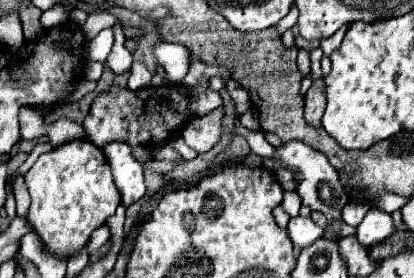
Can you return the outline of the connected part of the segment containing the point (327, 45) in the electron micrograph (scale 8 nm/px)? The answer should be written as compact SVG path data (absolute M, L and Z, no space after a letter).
M342 26L334 36L330 36L330 38L326 38L326 40L320 42L320 48L322 48L322 52L324 52L326 56L330 56L330 54L342 44L342 38L344 38L346 30L348 30L348 26Z

